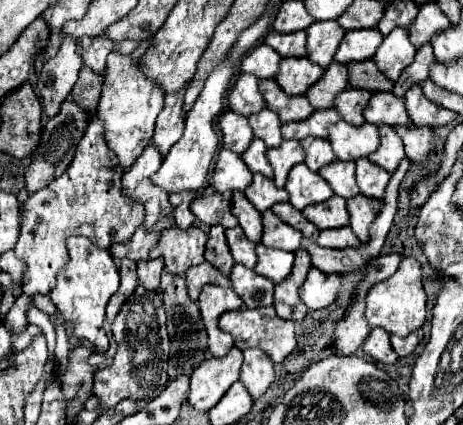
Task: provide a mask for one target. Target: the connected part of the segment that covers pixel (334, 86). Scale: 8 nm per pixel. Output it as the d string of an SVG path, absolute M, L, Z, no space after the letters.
M333 61L327 69L325 75L305 91L305 97L315 109L329 109L333 107L333 99L337 93L347 89L347 67Z

